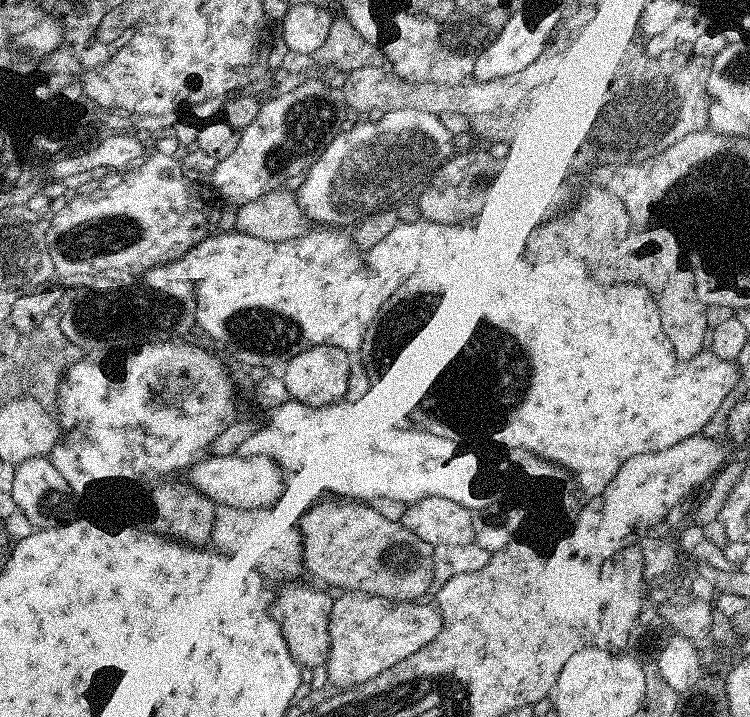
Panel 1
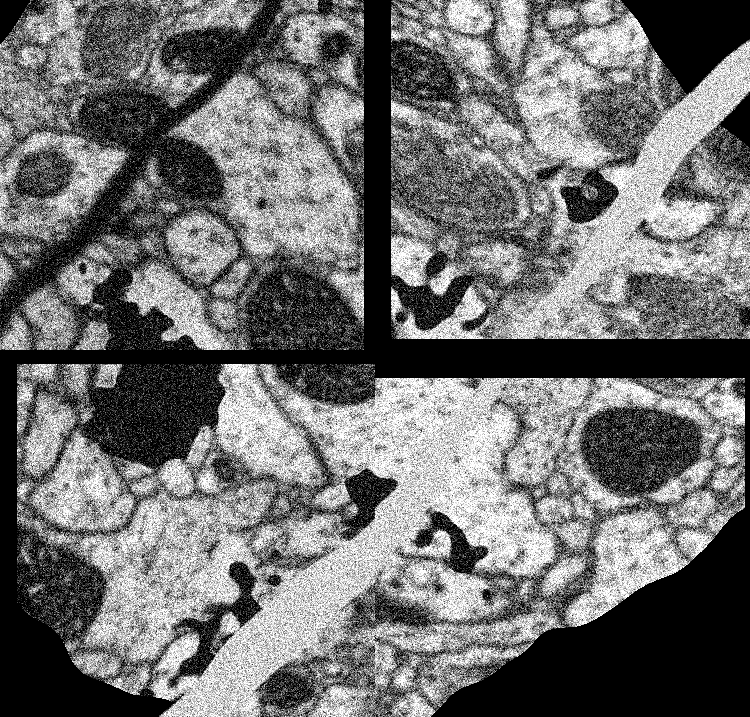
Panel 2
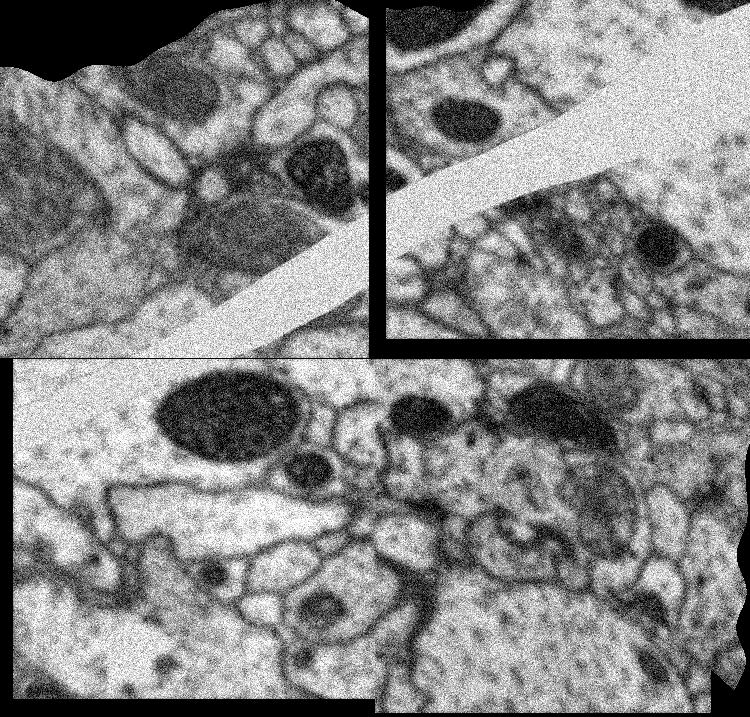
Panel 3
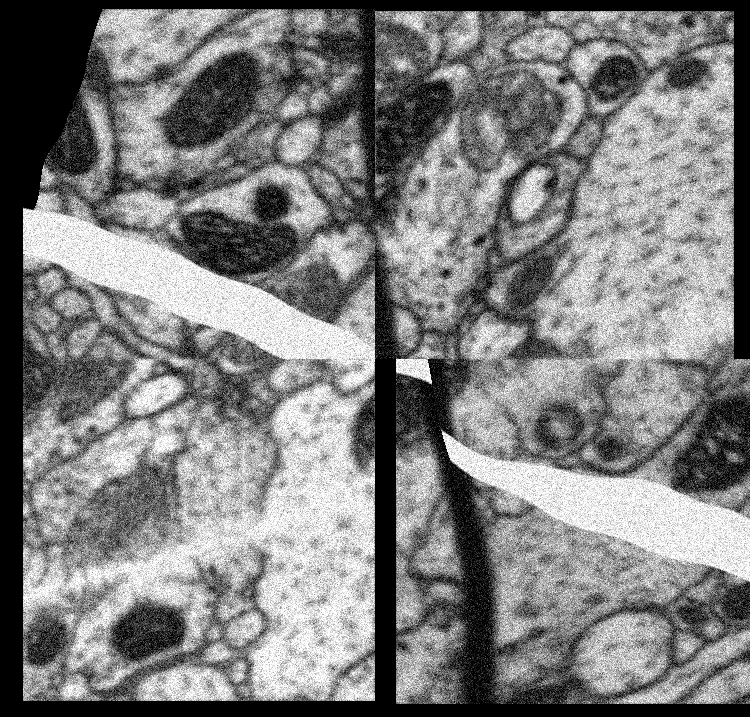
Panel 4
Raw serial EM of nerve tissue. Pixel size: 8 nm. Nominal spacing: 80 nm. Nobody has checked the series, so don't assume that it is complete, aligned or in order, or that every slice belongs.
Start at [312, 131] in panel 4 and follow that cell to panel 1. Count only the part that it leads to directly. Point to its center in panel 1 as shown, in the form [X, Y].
[218, 139]

